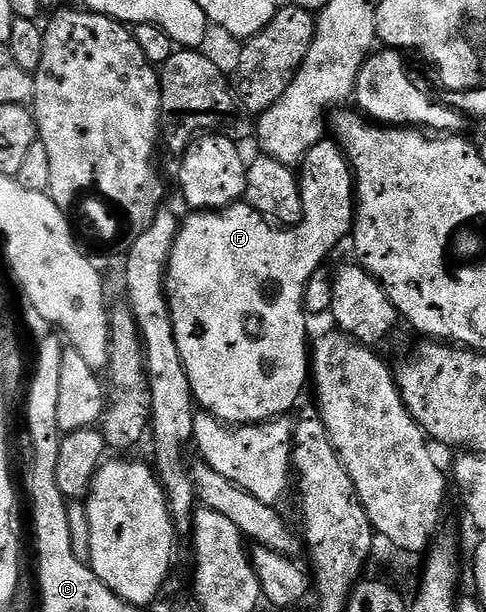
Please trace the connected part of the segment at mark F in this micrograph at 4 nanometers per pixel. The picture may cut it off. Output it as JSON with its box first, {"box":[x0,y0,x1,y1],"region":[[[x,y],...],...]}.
{"box":[167,138,357,426],"region":[[[324,138],[317,142],[313,153],[315,160],[315,189],[310,189],[305,200],[303,221],[294,226],[276,227],[266,216],[253,210],[246,202],[231,204],[228,208],[218,210],[195,210],[191,216],[183,216],[179,225],[179,233],[167,263],[167,305],[173,318],[173,334],[177,338],[177,350],[181,350],[181,362],[189,374],[191,395],[198,407],[223,421],[227,426],[254,425],[265,423],[276,417],[286,417],[299,400],[303,387],[309,384],[309,340],[307,344],[307,319],[309,313],[306,306],[307,287],[315,272],[324,267],[327,255],[342,242],[348,239],[353,228],[353,217],[357,211],[353,201],[357,196],[357,188],[353,183],[353,173],[347,163],[347,153],[339,147],[334,139]]]}

